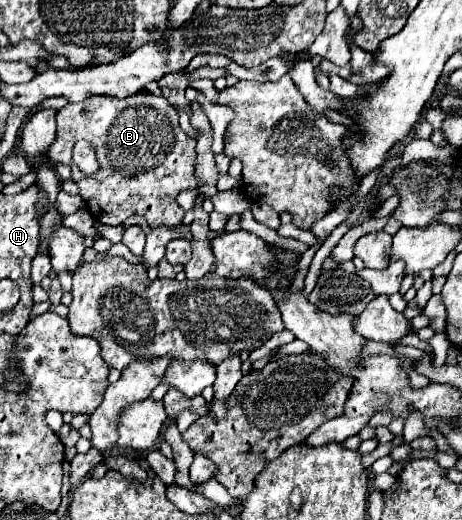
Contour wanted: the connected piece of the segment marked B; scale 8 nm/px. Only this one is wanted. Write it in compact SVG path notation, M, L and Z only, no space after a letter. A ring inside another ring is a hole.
M137 92L129 98L105 98L105 96L91 96L77 104L67 104L57 112L57 140L51 144L47 156L53 162L69 166L73 172L73 180L79 186L79 195L89 212L95 216L97 222L107 226L123 224L131 214L139 214L147 220L151 228L157 226L179 226L183 222L185 210L177 204L177 196L183 190L197 190L197 176L193 174L195 158L195 140L187 134L171 134L179 130L179 118L173 118L173 106L169 104L155 104L155 96L147 92ZM77 140L89 140L97 148L97 160L101 170L97 176L87 176L77 168L72 160L73 144Z

